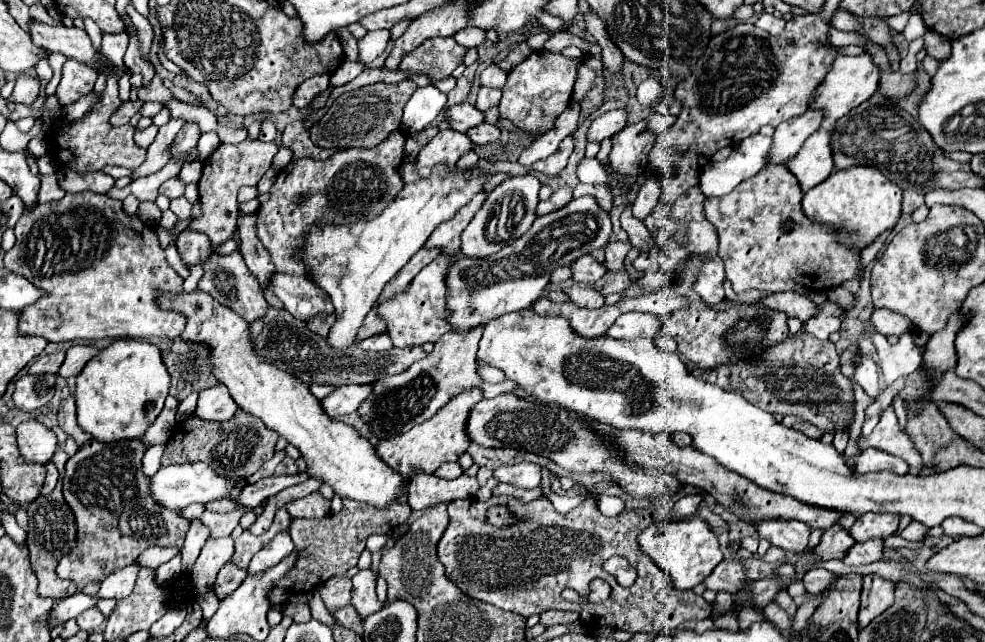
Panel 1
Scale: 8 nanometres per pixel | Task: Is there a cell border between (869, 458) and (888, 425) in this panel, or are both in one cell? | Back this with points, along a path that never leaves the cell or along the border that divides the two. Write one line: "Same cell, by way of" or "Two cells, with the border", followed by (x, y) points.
Two cells, with the border (861, 452), (864, 449), (875, 447), (888, 451), (888, 453), (893, 453), (908, 462), (908, 465), (910, 465), (909, 472)

